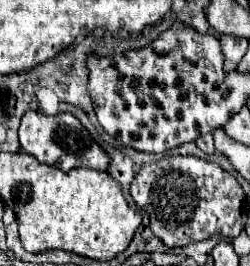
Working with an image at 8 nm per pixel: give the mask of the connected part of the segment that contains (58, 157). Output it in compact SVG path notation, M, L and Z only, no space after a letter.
M27 112L21 118L19 142L21 142L21 148L31 156L35 156L41 164L55 166L63 172L69 172L71 168L79 168L79 166L107 170L111 162L109 154L91 138L89 130L69 112L63 112L57 116L49 116L45 112Z

